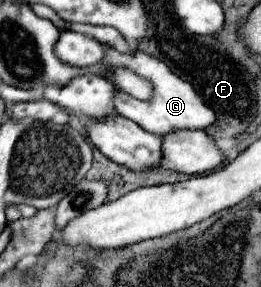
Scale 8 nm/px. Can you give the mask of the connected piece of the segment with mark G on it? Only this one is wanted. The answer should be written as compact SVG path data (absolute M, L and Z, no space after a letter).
M106 46L106 54L104 60L100 62L100 66L104 68L128 68L134 74L138 74L140 78L146 78L148 82L152 82L154 86L154 94L148 102L136 100L130 94L124 94L122 90L116 88L116 112L124 114L126 118L134 120L138 126L142 126L146 132L152 132L156 136L164 136L168 132L174 130L182 130L182 128L190 128L190 130L204 130L208 126L214 124L216 114L212 112L212 108L208 108L200 96L196 94L196 90L184 82L182 78L178 78L176 74L172 74L172 70L168 70L168 66L164 62L160 62L158 58L152 58L150 54L144 54L142 50L134 50L132 54L120 54L118 50L112 50L112 46Z

